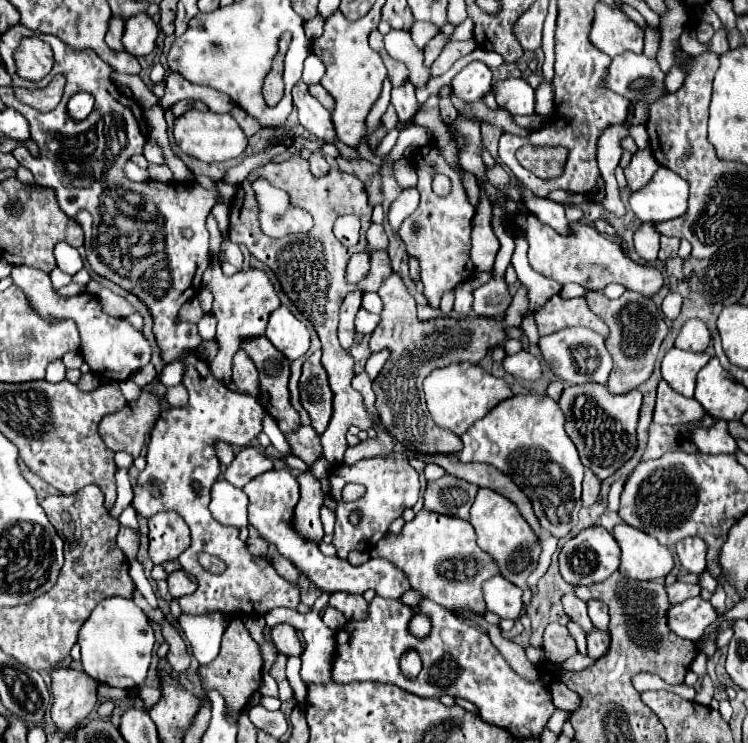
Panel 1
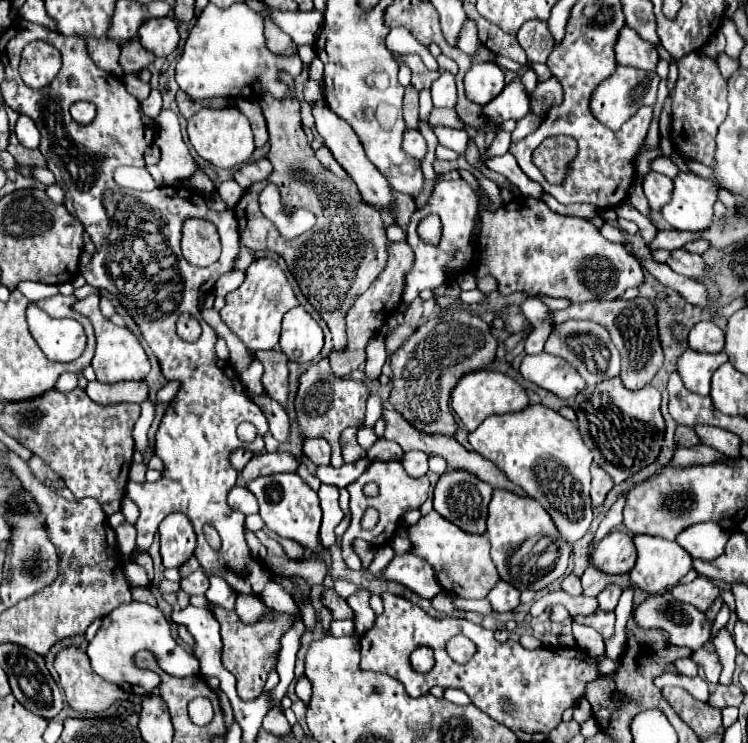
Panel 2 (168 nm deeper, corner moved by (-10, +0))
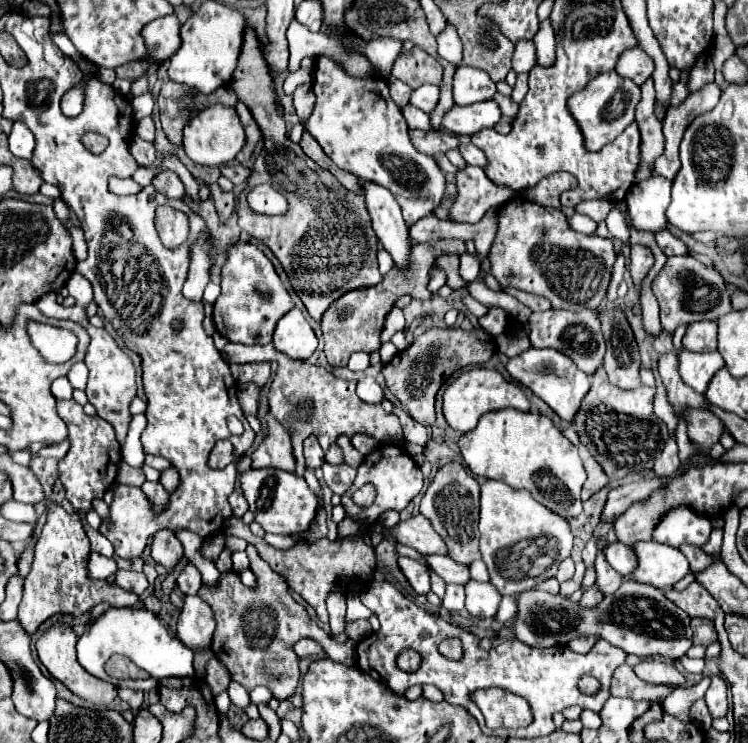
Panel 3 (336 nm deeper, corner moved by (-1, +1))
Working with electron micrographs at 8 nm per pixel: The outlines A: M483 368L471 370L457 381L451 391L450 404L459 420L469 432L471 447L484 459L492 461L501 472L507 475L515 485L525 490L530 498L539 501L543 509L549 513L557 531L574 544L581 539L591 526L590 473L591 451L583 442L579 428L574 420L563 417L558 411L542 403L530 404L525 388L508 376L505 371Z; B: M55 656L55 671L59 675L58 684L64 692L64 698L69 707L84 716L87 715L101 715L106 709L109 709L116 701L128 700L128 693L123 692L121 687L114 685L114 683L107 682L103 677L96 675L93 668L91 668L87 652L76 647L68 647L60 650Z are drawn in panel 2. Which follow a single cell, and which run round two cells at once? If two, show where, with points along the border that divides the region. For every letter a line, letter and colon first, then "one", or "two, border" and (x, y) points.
A: two, border (529, 404), (518, 411), (491, 414), (469, 432)
B: one

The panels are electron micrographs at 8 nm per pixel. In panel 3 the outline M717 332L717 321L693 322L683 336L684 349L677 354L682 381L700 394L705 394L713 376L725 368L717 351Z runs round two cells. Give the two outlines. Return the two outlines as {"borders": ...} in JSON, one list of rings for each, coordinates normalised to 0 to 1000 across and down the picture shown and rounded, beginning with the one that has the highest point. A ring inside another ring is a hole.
{"borders":[[[[937,431],[917,441],[912,458],[914,470],[922,474],[944,475],[959,472],[959,432]]],[[[913,470],[905,480],[912,513],[936,530],[943,530],[953,506],[969,495],[968,483],[960,472],[930,475]]]]}

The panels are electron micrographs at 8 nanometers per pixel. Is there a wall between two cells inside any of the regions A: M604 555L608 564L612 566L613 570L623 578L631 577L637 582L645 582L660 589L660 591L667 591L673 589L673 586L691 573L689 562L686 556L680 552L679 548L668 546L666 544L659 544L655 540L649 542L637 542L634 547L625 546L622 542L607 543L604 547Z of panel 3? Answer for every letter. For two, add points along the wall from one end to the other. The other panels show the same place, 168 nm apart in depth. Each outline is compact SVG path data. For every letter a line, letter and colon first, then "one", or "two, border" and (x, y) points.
A: two, border (633, 547), (637, 565), (631, 571), (631, 576)

